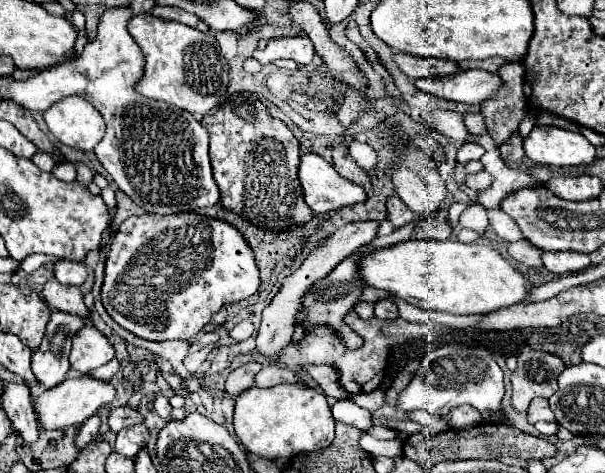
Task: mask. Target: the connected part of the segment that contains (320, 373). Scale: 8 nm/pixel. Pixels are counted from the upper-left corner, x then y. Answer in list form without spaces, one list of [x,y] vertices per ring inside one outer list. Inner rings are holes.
[[[315,366],[315,368],[307,368],[305,372],[321,386],[325,396],[333,396],[337,400],[349,398],[349,394],[343,392],[343,388],[339,388],[339,380],[337,380],[335,370],[331,366]]]

